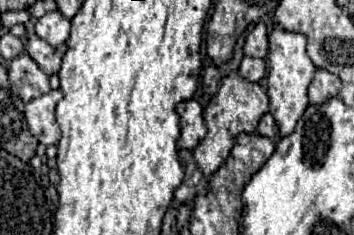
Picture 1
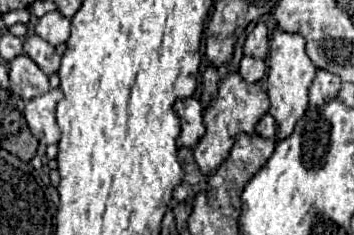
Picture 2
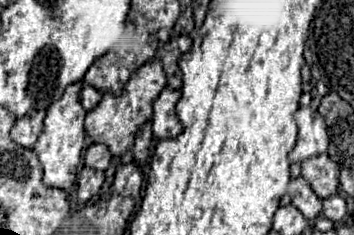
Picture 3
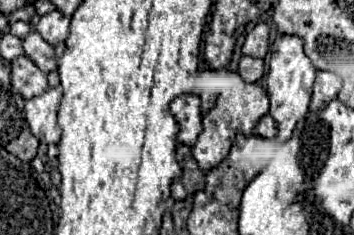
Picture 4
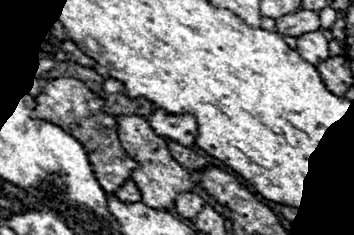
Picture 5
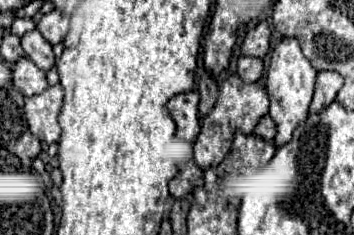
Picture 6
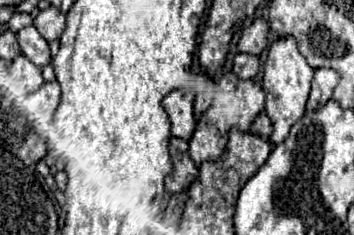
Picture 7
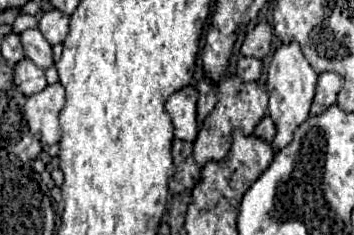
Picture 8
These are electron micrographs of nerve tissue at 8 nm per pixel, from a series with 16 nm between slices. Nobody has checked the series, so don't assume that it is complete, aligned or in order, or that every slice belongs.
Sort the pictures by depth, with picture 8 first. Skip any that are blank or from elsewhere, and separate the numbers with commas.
8, 7, 6, 5, 4, 3, 2, 1

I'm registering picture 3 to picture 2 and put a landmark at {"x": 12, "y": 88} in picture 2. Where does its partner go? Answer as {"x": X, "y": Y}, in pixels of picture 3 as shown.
{"x": 337, "y": 167}

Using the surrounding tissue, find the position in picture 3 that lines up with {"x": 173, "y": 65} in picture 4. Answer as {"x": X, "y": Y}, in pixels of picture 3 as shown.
{"x": 175, "y": 170}

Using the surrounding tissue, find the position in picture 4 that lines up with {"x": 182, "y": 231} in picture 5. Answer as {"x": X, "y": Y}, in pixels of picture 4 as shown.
{"x": 277, "y": 63}

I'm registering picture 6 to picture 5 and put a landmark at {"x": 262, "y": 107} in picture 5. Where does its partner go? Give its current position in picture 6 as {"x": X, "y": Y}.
{"x": 130, "y": 46}

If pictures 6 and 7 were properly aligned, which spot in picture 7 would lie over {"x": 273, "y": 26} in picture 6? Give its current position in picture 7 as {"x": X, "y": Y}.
{"x": 269, "y": 23}

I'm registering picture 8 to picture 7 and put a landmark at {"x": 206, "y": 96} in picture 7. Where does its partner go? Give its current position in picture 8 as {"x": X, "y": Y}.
{"x": 210, "y": 99}

